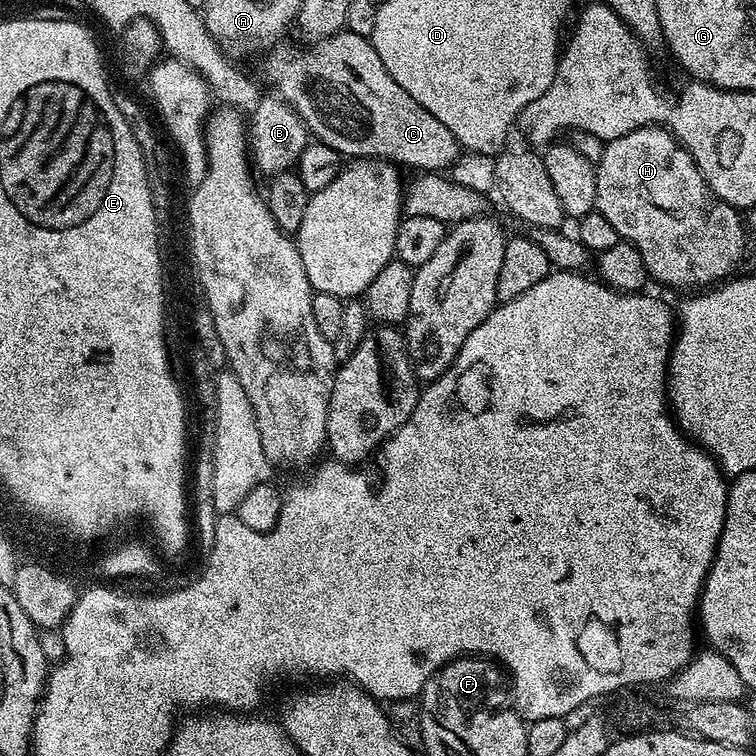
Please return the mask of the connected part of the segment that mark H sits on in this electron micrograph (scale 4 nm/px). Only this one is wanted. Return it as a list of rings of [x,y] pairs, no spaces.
[[[660,125],[640,127],[638,130],[622,135],[621,138],[612,139],[605,143],[602,159],[596,165],[595,204],[595,211],[608,219],[610,226],[617,230],[620,238],[634,245],[638,252],[642,254],[644,268],[647,269],[649,277],[653,281],[656,279],[666,286],[674,288],[694,288],[698,286],[697,288],[704,288],[723,281],[733,273],[731,271],[741,260],[746,250],[746,234],[748,232],[739,211],[714,194],[714,190],[711,190],[705,176],[698,170],[697,163],[694,162],[694,158],[687,148],[677,140],[672,132]]]

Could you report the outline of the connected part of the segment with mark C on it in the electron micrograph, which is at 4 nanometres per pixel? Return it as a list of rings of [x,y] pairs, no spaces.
[[[341,30],[327,40],[315,41],[309,52],[295,52],[292,48],[284,47],[277,47],[263,57],[263,83],[272,84],[271,91],[295,110],[309,133],[319,143],[340,153],[341,157],[382,160],[405,169],[416,168],[412,170],[421,173],[443,173],[460,159],[462,144],[457,133],[449,125],[438,122],[430,110],[418,106],[418,102],[414,102],[414,98],[410,98],[410,94],[406,94],[406,90],[402,90],[394,78],[390,78],[390,70],[382,66],[382,58],[378,58],[378,50],[374,50],[369,37]]]

